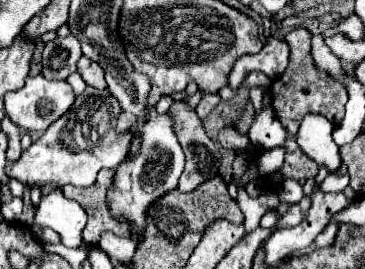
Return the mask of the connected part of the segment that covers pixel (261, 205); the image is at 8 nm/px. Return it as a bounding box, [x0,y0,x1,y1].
[239,187,273,235]

